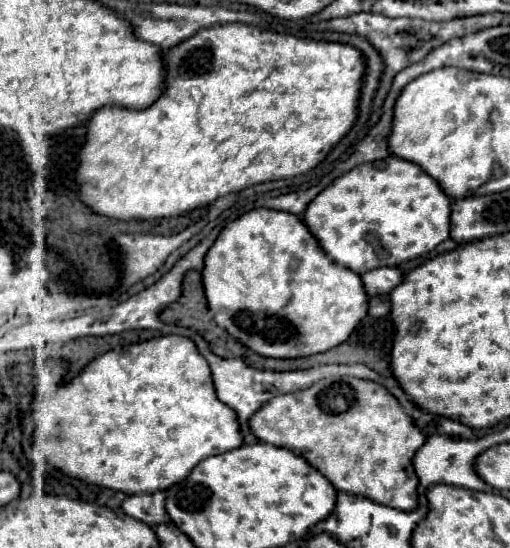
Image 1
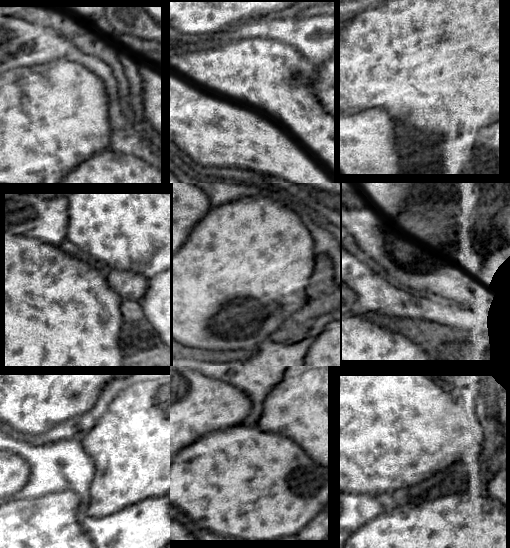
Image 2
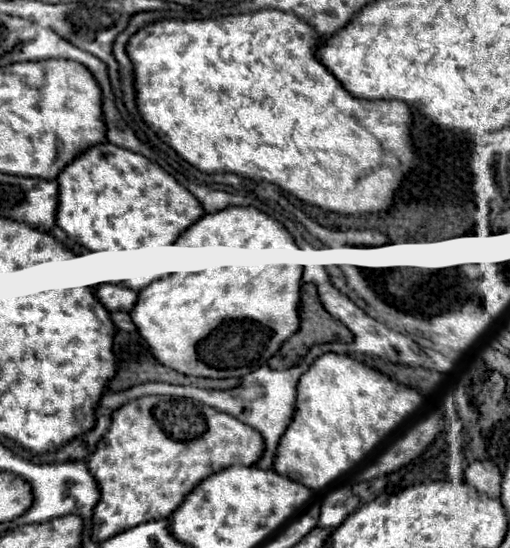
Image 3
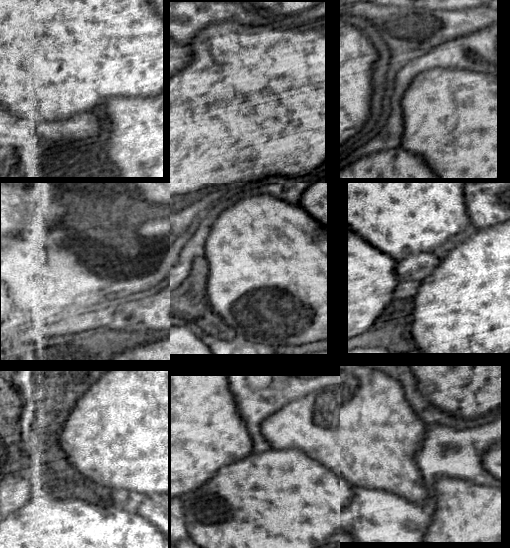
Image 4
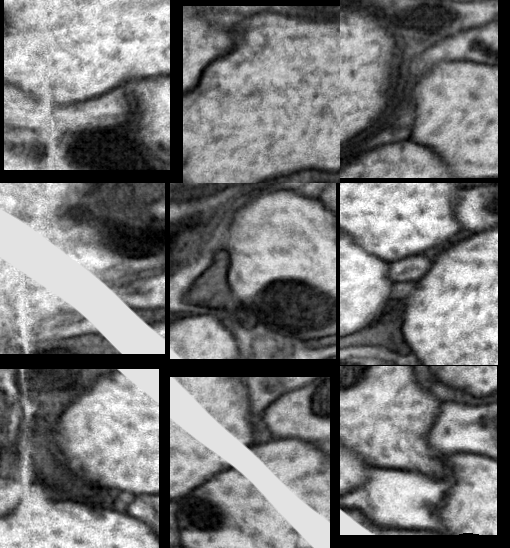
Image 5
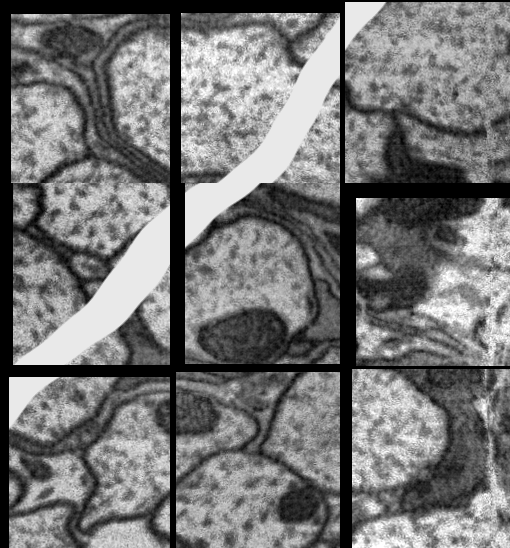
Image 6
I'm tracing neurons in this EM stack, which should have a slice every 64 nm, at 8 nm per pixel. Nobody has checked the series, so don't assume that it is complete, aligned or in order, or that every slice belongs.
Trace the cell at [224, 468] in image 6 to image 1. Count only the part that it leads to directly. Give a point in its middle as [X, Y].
[258, 498]

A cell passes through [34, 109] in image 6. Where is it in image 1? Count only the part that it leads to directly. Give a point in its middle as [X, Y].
[476, 134]

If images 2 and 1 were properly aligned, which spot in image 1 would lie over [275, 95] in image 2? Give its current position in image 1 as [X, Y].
[217, 77]

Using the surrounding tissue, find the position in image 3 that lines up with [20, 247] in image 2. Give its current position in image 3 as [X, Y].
[13, 233]

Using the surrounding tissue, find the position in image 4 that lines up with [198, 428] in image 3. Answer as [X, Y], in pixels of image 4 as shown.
[319, 415]

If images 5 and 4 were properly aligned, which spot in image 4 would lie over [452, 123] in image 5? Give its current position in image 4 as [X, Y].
[446, 130]

